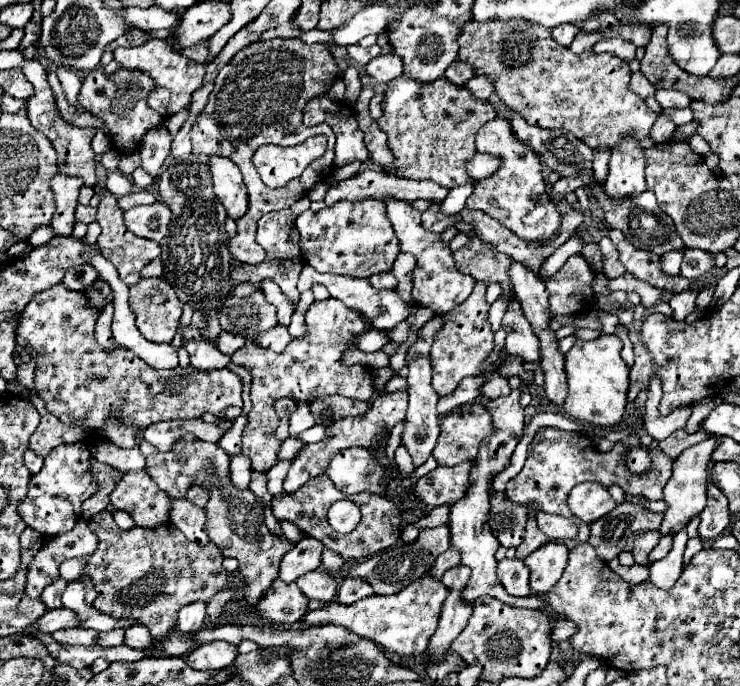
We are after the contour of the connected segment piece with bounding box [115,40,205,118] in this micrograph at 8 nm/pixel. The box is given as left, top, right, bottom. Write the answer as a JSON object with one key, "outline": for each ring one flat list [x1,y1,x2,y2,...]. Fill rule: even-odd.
{"outline":[[149,40,139,48,117,48,115,60,125,68,133,68,133,70,137,68,153,78,156,86,147,102,163,118,169,118,181,108,185,108,191,102,191,94,202,87,203,76,205,76,205,66,195,64,193,60,185,60,185,56,179,56,163,40],[185,76,191,76,191,80]]}

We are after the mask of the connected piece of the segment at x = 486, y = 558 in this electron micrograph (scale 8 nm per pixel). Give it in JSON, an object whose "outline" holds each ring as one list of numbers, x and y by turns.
{"outline":[[513,390,509,396,501,396,501,398,495,398,495,400,489,400,487,406,485,406,493,418,493,434,483,438,481,446,479,446,479,452,477,452,477,458,473,462,473,468,471,468,471,486,467,490,467,494,451,506,451,514,449,514,449,528,451,528,451,546,455,550,461,552,461,564,469,566,471,568,471,578,469,578,469,584,467,588,461,592,463,600,477,600,479,596,483,594,489,594,489,596,495,596,499,598,501,602,509,604,509,606,525,606,525,608,537,608,537,610,543,610,547,608,547,602,539,596,527,596,527,598,513,598,505,592,505,588,501,586,497,574,495,574,495,568,497,568,497,560,495,560,495,552,497,548,501,546,499,540,495,538,491,526,489,526,489,510,491,510,491,504,489,504,489,496,491,496,491,482,493,478,503,472,509,464,511,464,511,454,517,446,517,442,521,440,523,436,523,426,525,426,525,414,523,414,523,408,519,404,519,390]]}

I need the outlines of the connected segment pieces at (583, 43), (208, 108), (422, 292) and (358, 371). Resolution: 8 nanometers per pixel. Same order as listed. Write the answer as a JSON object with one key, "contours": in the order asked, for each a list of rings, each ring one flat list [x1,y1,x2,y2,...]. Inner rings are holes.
{"contours":[[[579,30,579,34,575,36,575,40,573,40,573,44,569,48,571,48,571,52,581,54,585,50,591,50,593,44,597,40,601,40,603,36,607,36,607,32,601,32,601,30,599,32,585,32,585,30]],[[301,38,283,40,261,40,245,46,239,50,227,66,223,66,215,78,215,88,205,104,203,112,195,118,191,126,191,142,193,154,207,154,207,156,223,156,233,160,241,172,245,186,249,190,249,210,243,218,237,220,237,236,231,238,231,254,239,262,259,264,265,260,265,250,255,242,257,222,263,214,275,212,281,208,289,208,305,196,315,184,323,182,329,172,335,170,335,134,329,125,322,123,317,126,306,127,301,122,301,112,305,104,315,98,327,94,331,84,337,80,339,68,329,52,327,44,307,44],[325,134,329,144,327,152,307,166,301,178,291,180,287,186,279,190,271,190,265,186,251,164,253,152,261,144,281,144,293,146,301,144,311,136]],[[387,198,385,204,387,204,387,216,395,228,395,234,399,236,401,252,409,252,417,256,417,266,413,270,413,302,431,308,439,316,447,314,449,310,453,310,455,306,459,306,463,300,469,298,475,280,457,270,451,248,437,234,423,230,419,210,415,210,409,202,395,198]],[[329,298,317,304,311,304,305,314,307,334,303,338,295,338,281,354,263,350,253,342,247,342,241,350,237,350,231,360,235,364,243,364,255,378,251,386,253,408,249,412,247,428,243,428,243,448,241,452,251,458,253,470,267,472,277,462,277,450,281,440,275,438,275,430,279,426,279,416,273,410,275,400,293,398,297,402,311,402,317,396,341,394,353,400,369,400,373,396,371,372,363,366,343,366,341,356,347,346,353,344,353,338,359,332,369,330,369,324,355,312,349,310,343,302]]]}

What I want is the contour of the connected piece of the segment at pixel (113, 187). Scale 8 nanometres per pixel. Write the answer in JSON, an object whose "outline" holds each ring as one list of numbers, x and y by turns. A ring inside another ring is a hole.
{"outline":[[109,172,107,180,105,180,105,190,109,190,115,198,129,194,131,188,133,188,133,184,129,182,127,176,123,176,121,172]]}

